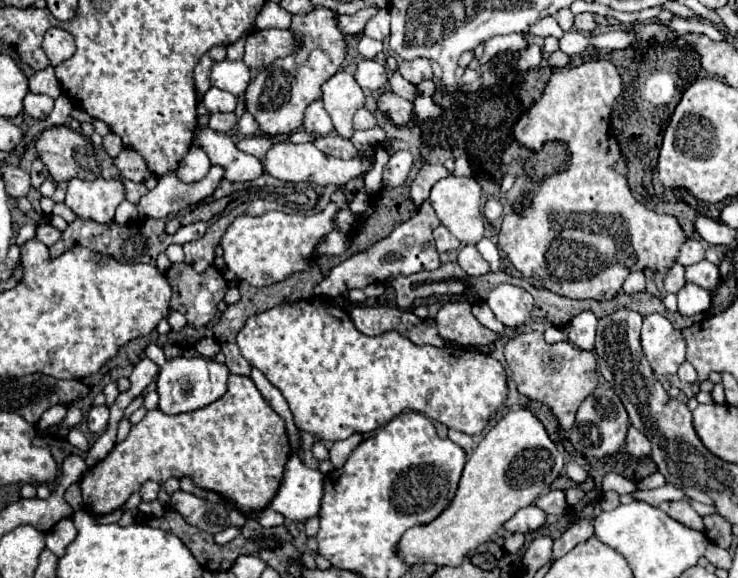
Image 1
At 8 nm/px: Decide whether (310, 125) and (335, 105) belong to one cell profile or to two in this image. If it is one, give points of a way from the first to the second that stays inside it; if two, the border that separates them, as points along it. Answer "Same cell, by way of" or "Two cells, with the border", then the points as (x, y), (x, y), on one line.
Two cells, with the border (322, 99), (324, 102), (325, 110), (327, 110), (329, 116), (331, 117), (335, 134)

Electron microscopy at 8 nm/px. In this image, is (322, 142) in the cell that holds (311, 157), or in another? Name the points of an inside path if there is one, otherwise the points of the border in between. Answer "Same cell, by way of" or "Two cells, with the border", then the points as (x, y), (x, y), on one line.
Two cells, with the border (314, 143), (327, 156), (340, 158), (341, 160), (351, 160), (358, 153)

